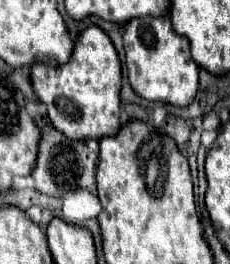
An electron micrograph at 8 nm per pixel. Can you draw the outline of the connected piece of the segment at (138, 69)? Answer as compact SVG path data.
M164 16L134 18L124 26L124 50L132 90L150 102L188 106L198 90L198 64L190 56L190 44L178 36Z

